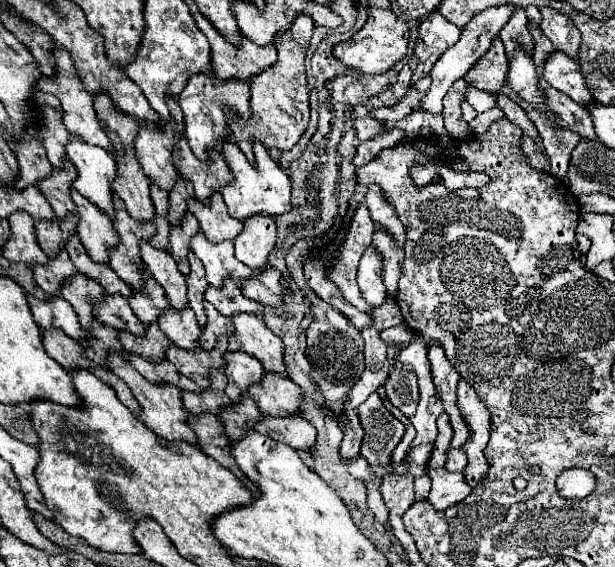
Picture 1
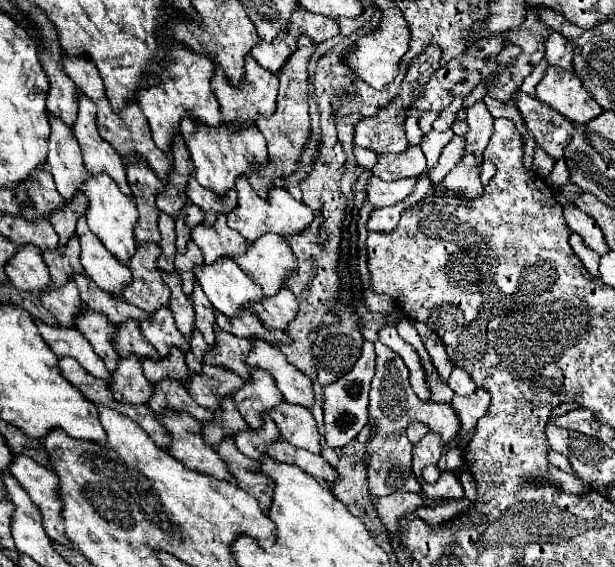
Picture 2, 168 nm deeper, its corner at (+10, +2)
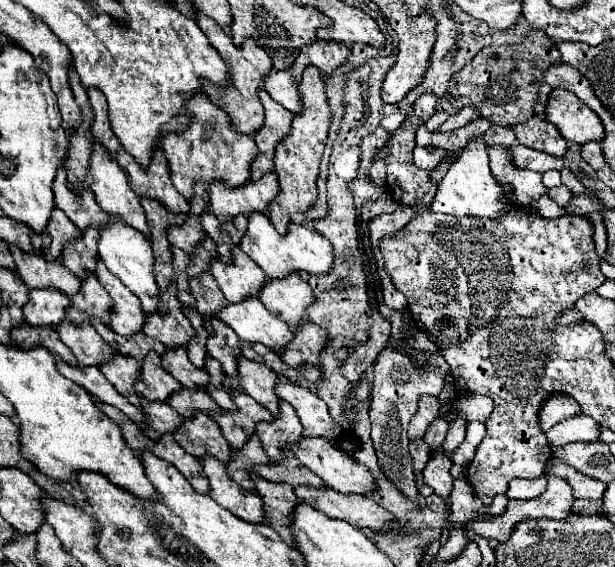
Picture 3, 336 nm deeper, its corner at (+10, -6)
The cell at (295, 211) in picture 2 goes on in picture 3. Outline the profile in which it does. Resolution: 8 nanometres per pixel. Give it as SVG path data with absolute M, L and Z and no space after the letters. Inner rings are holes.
M266 215L248 217L248 233L244 235L240 247L254 263L262 267L270 279L284 279L294 273L298 275L300 271L306 275L328 275L334 265L334 247L324 235L314 233L298 223L290 223L288 233L280 235Z

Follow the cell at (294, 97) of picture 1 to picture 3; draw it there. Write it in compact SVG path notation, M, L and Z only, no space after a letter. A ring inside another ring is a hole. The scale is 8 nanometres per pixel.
M316 67L304 69L304 79L300 81L300 95L304 101L304 113L294 115L292 131L288 137L282 139L282 143L276 147L276 175L282 187L282 193L272 203L268 217L278 233L288 233L288 225L296 219L300 219L306 211L310 211L316 205L318 193L316 193L316 181L320 173L320 159L328 141L328 129L332 123L332 111L328 107L328 97L324 89L324 79L320 77L320 71Z

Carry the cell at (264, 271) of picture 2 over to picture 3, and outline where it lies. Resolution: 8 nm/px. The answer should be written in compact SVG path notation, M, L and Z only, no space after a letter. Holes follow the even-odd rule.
M288 275L286 279L268 281L268 287L260 291L260 301L296 331L308 321L306 309L316 301L316 295L308 281L302 281L298 275Z

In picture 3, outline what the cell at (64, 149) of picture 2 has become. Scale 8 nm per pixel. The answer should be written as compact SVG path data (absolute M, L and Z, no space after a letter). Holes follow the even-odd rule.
M60 169L54 181L54 195L56 195L56 207L62 209L66 213L66 217L80 229L84 231L84 227L104 227L104 223L108 223L108 215L104 215L104 211L98 207L92 191L84 191L84 193L76 193L72 189L72 185L66 179L66 171Z

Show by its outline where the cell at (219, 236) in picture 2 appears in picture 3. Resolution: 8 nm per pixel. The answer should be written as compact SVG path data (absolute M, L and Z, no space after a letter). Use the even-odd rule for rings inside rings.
M234 247L234 263L228 265L224 261L212 261L210 273L218 281L220 291L228 299L228 303L240 303L248 297L258 297L268 277L240 247Z

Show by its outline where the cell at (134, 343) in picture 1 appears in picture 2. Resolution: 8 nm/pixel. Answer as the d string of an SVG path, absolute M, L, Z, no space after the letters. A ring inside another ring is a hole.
M172 347L168 357L160 357L156 361L140 359L140 363L142 363L144 375L150 383L158 383L160 379L166 379L166 377L184 381L184 379L188 379L188 373L190 373L190 369L186 367L186 361L184 361L184 353L178 347Z

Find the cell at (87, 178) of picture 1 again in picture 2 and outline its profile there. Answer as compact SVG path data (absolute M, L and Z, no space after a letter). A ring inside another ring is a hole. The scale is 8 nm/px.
M90 175L90 179L84 181L82 191L88 197L86 219L88 219L90 231L108 247L110 253L114 253L122 263L128 263L128 259L134 255L134 249L136 249L134 223L138 219L138 211L132 197L126 197L116 187L116 183L112 183L110 175Z

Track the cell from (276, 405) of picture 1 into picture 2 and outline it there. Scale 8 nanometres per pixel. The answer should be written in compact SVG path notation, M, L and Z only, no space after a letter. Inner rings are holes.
M284 399L278 407L272 407L268 415L278 425L286 441L312 453L320 453L320 433L312 413L306 407L296 407Z

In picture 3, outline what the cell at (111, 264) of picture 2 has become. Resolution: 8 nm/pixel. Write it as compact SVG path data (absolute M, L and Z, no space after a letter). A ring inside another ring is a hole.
M98 261L98 269L96 269L96 277L100 279L102 287L110 293L110 297L114 299L114 309L112 309L112 331L116 331L118 335L134 335L140 333L144 323L146 323L146 313L140 305L140 299L120 283L120 279L116 279L116 275L112 275L102 261Z

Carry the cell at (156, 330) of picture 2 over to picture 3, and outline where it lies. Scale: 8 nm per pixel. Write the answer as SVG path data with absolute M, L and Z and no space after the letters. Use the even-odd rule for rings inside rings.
M178 347L176 351L168 351L164 357L162 357L162 367L172 375L176 377L184 387L200 387L200 389L206 389L210 385L210 377L208 373L202 369L196 369L188 355L186 355L186 347Z

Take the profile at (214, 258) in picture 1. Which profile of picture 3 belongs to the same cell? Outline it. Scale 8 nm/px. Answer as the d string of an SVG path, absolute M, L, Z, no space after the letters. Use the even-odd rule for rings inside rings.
M256 297L244 299L242 303L230 303L216 317L232 327L242 341L262 343L276 353L282 353L294 339L290 327L272 315Z

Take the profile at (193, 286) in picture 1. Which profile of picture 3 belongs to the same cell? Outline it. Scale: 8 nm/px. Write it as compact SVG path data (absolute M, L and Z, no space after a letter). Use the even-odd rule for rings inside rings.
M212 319L212 327L214 327L214 335L208 337L208 355L216 361L220 361L220 365L224 367L226 375L236 375L236 361L240 357L240 339L238 335L220 319Z

